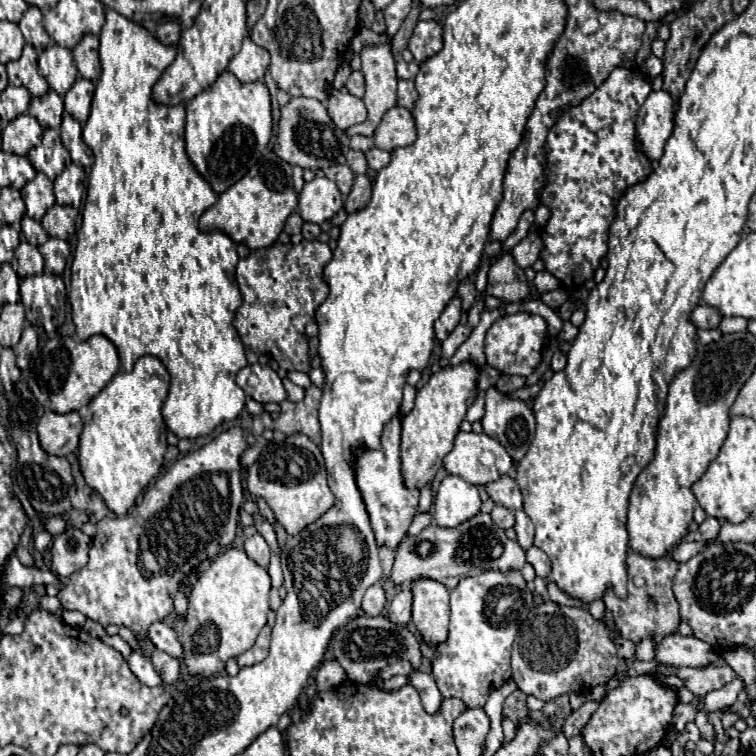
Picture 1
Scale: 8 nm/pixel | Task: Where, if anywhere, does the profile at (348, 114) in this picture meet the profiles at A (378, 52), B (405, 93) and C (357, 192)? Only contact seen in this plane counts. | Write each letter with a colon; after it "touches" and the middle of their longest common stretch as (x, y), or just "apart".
A: touches (365, 118)
B: apart
C: apart

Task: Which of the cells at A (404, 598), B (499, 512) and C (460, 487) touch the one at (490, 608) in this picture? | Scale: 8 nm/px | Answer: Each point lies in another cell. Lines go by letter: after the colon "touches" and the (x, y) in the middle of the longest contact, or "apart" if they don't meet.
A: apart
B: apart
C: apart

